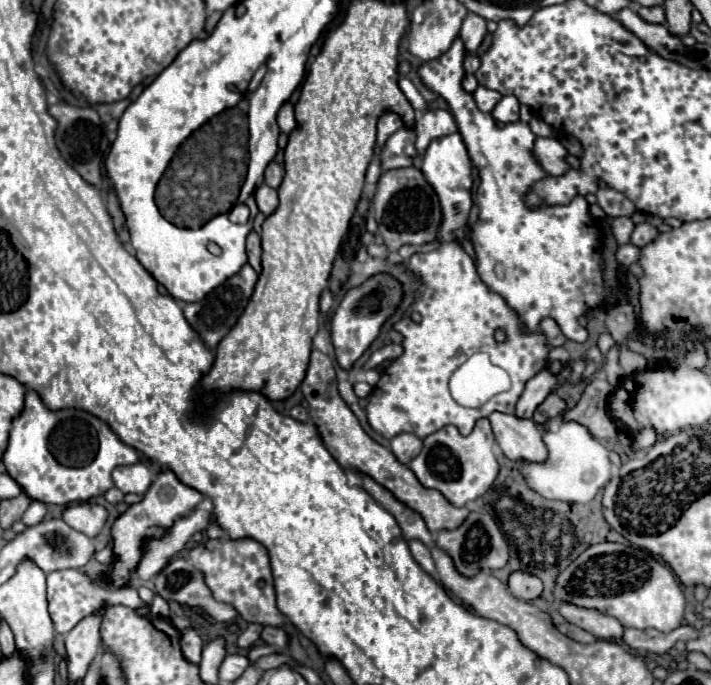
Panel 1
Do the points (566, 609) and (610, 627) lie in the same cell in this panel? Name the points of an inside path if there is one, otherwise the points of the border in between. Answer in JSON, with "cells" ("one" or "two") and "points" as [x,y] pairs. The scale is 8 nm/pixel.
{"cells":"one","points":[[588,617]]}

